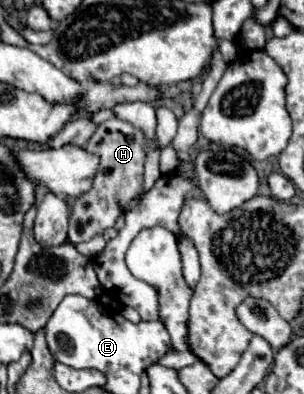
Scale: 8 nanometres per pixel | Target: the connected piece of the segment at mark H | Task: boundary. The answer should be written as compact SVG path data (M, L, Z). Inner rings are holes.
M112 117L102 125L98 125L96 133L86 143L86 149L100 157L100 169L96 171L92 189L80 195L74 203L68 229L68 241L74 245L80 241L88 241L94 235L102 233L104 229L112 227L118 215L124 211L122 205L128 205L128 201L140 195L142 191L146 153L144 153L144 135L140 129L132 127L128 121Z

